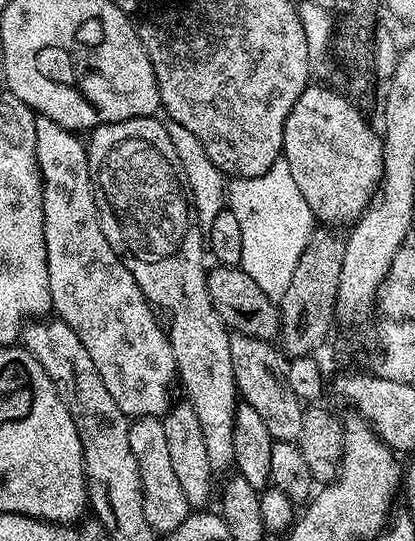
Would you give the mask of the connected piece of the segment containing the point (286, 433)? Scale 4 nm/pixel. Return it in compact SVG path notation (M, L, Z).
M232 333L229 334L228 340L230 341L230 361L234 365L239 398L249 403L254 409L258 409L266 429L270 429L273 440L297 442L299 434L302 433L306 407L290 389L290 381L286 381L285 356L266 339L255 339L249 335Z

